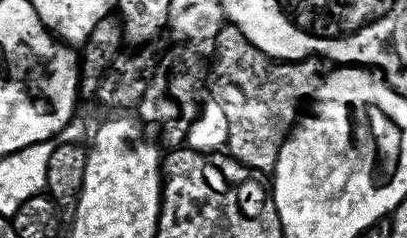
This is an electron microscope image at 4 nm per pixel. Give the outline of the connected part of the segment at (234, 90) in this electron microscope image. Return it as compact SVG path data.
M223 25L216 39L218 45L218 78L222 81L220 101L224 104L224 116L228 119L228 136L225 149L231 158L253 170L273 171L282 142L290 133L303 109L302 101L313 99L318 85L325 80L328 66L318 56L307 56L297 60L272 58L264 53L244 34L238 26Z

